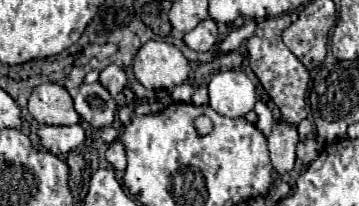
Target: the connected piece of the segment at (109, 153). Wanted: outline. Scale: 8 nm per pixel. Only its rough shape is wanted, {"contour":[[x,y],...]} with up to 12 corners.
{"contour":[[114,140],[106,150],[106,162],[124,172],[126,154],[120,140]]}

